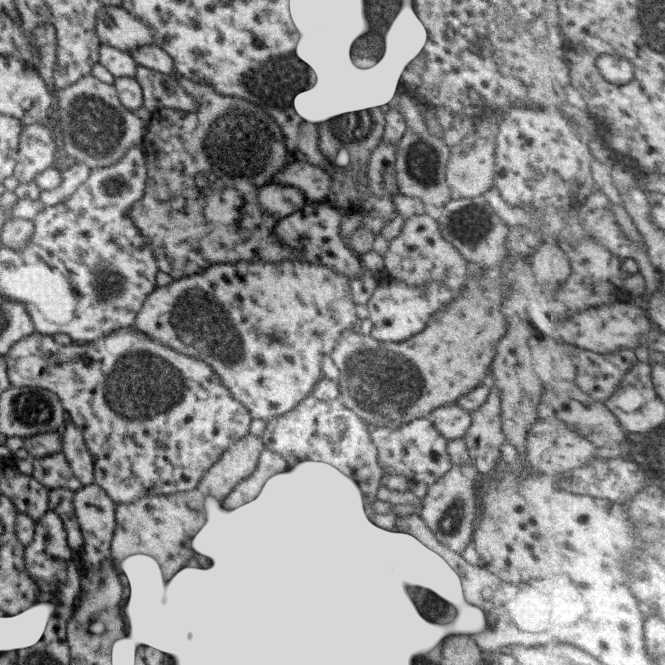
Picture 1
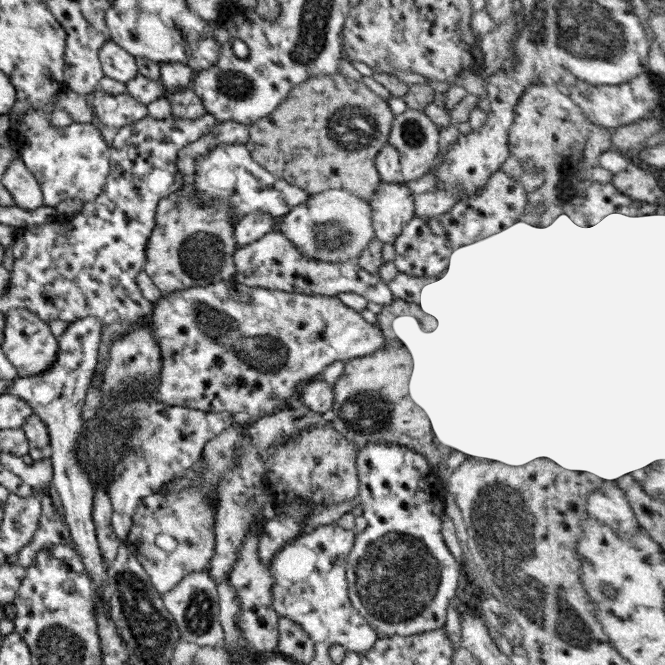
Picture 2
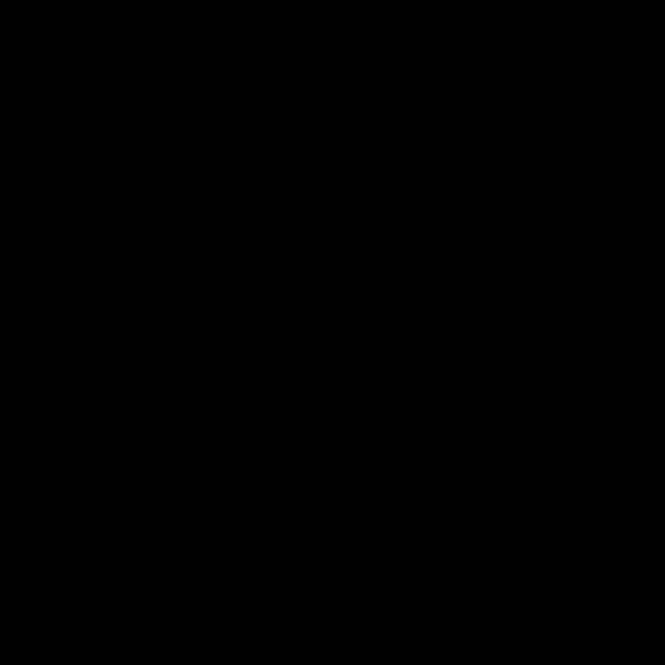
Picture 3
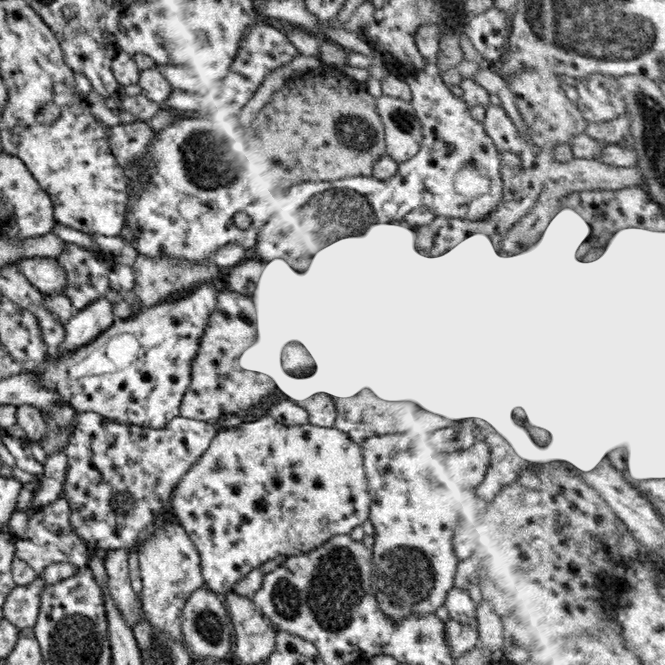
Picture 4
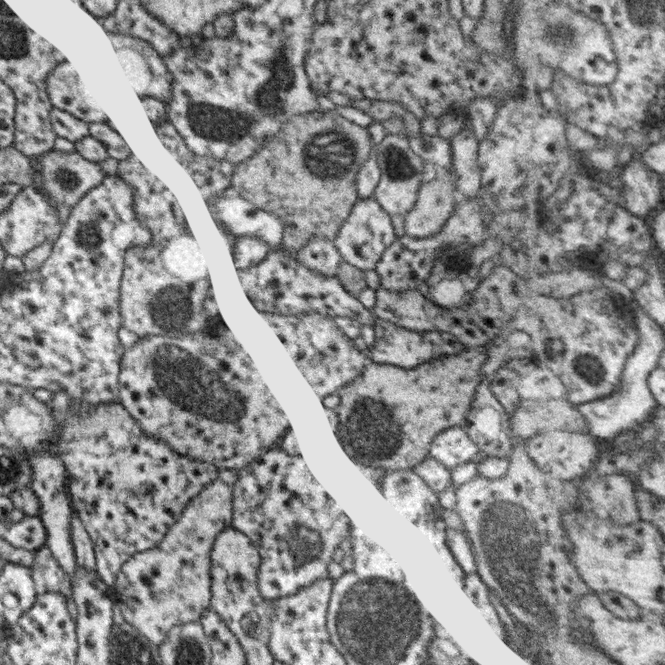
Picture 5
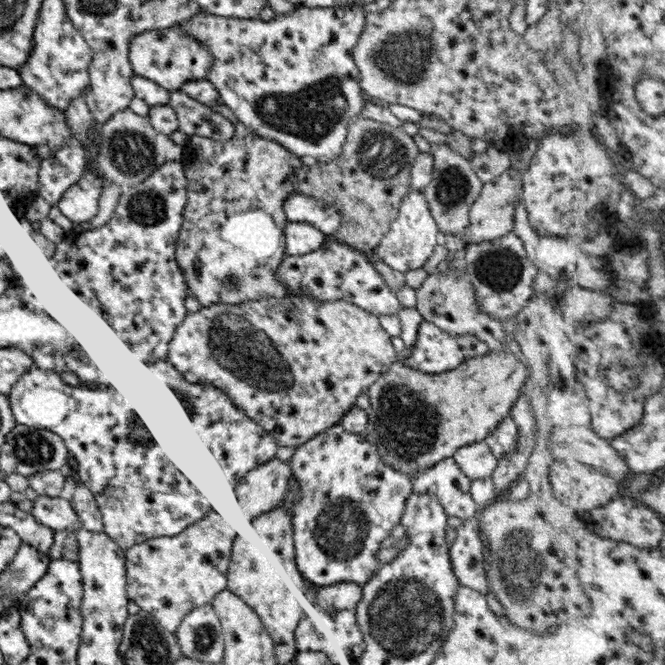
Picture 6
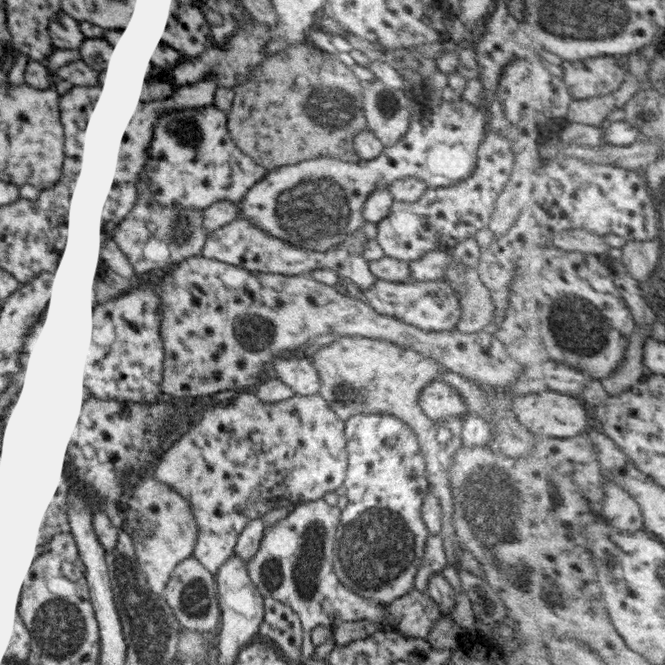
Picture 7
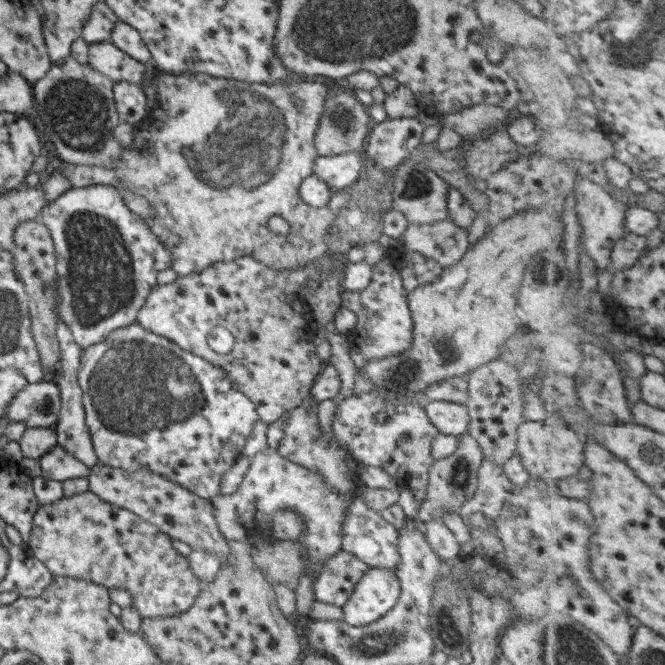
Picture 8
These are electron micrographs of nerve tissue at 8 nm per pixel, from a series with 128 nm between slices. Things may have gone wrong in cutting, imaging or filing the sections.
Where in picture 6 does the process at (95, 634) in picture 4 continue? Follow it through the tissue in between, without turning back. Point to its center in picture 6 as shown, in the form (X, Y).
(50, 611)

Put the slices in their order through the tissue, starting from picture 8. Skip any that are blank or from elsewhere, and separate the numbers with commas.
8, 1, 6, 5, 2, 7, 4

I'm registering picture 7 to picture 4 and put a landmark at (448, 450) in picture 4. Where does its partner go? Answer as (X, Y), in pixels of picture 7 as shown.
(440, 429)

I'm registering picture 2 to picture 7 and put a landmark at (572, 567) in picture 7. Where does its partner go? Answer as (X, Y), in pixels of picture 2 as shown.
(581, 591)

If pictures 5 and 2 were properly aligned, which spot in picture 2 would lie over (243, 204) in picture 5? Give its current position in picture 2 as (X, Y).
(261, 168)

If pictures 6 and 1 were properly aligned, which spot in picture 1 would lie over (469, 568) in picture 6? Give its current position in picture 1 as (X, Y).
(448, 532)

